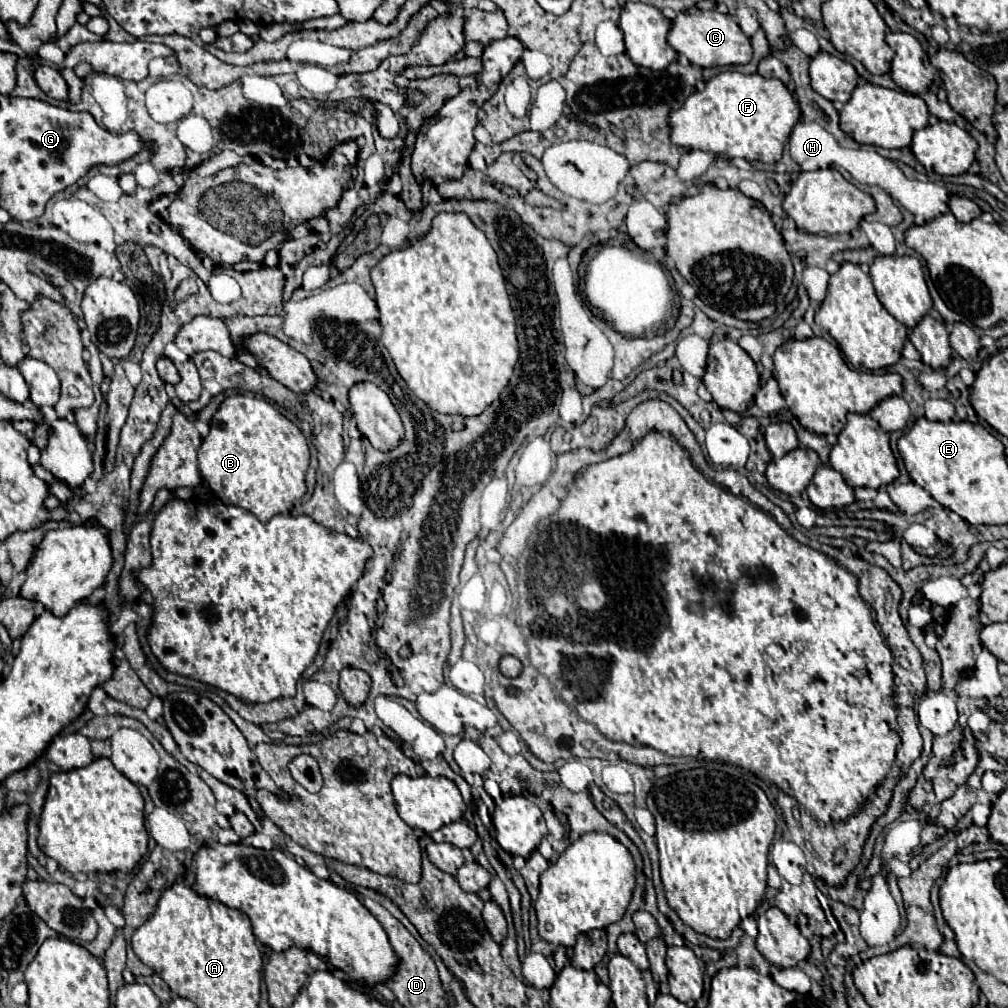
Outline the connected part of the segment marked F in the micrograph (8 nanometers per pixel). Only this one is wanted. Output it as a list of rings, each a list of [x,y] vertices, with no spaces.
[[[721,72],[707,80],[701,92],[691,94],[683,108],[673,110],[671,118],[671,142],[689,150],[711,150],[715,154],[725,152],[729,158],[761,160],[775,164],[783,156],[783,146],[801,118],[795,94],[775,78],[763,78],[759,74]]]

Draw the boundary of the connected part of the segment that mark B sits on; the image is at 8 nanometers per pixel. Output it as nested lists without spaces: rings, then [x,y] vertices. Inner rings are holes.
[[[251,394],[227,396],[211,418],[209,434],[203,438],[199,448],[199,470],[207,486],[227,504],[235,504],[251,510],[261,522],[271,520],[279,512],[289,512],[305,494],[305,470],[309,466],[309,446],[303,432],[287,420],[273,404],[265,398]]]

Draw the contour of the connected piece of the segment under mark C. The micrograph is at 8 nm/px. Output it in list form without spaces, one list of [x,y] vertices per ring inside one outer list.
[[[689,8],[673,20],[673,26],[667,36],[669,44],[685,54],[691,64],[701,68],[713,68],[713,66],[729,66],[729,64],[747,64],[753,56],[749,38],[741,32],[741,28],[733,22],[731,16],[715,12],[715,10],[697,10]]]

